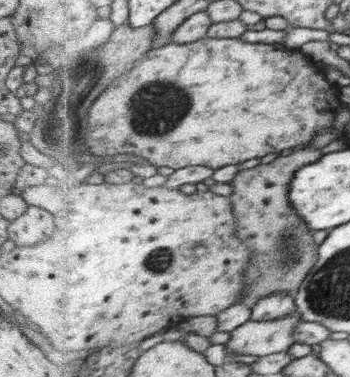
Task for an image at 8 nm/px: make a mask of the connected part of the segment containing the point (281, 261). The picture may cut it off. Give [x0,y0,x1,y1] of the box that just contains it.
[230,147,323,299]

